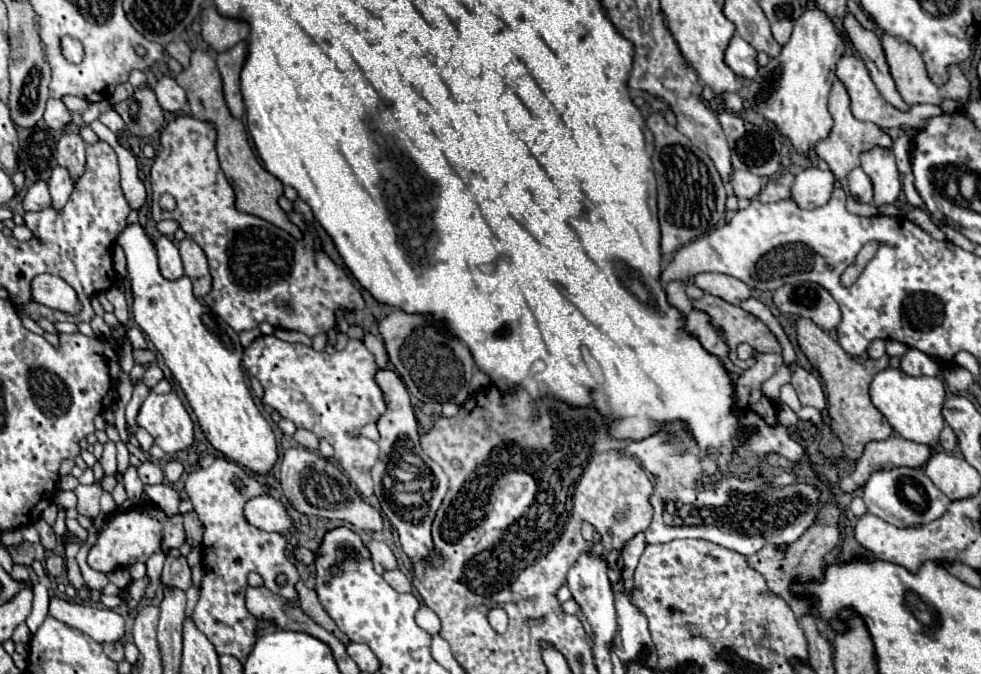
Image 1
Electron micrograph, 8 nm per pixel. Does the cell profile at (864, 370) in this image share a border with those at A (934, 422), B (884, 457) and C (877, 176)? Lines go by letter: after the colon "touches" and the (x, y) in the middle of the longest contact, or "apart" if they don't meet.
A: touches (874, 404)
B: touches (871, 441)
C: apart

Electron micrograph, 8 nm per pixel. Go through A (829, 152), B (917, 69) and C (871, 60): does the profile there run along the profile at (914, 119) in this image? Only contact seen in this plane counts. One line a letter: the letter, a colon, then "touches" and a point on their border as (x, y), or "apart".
A: touches (852, 112)
B: touches (923, 103)
C: touches (877, 87)

